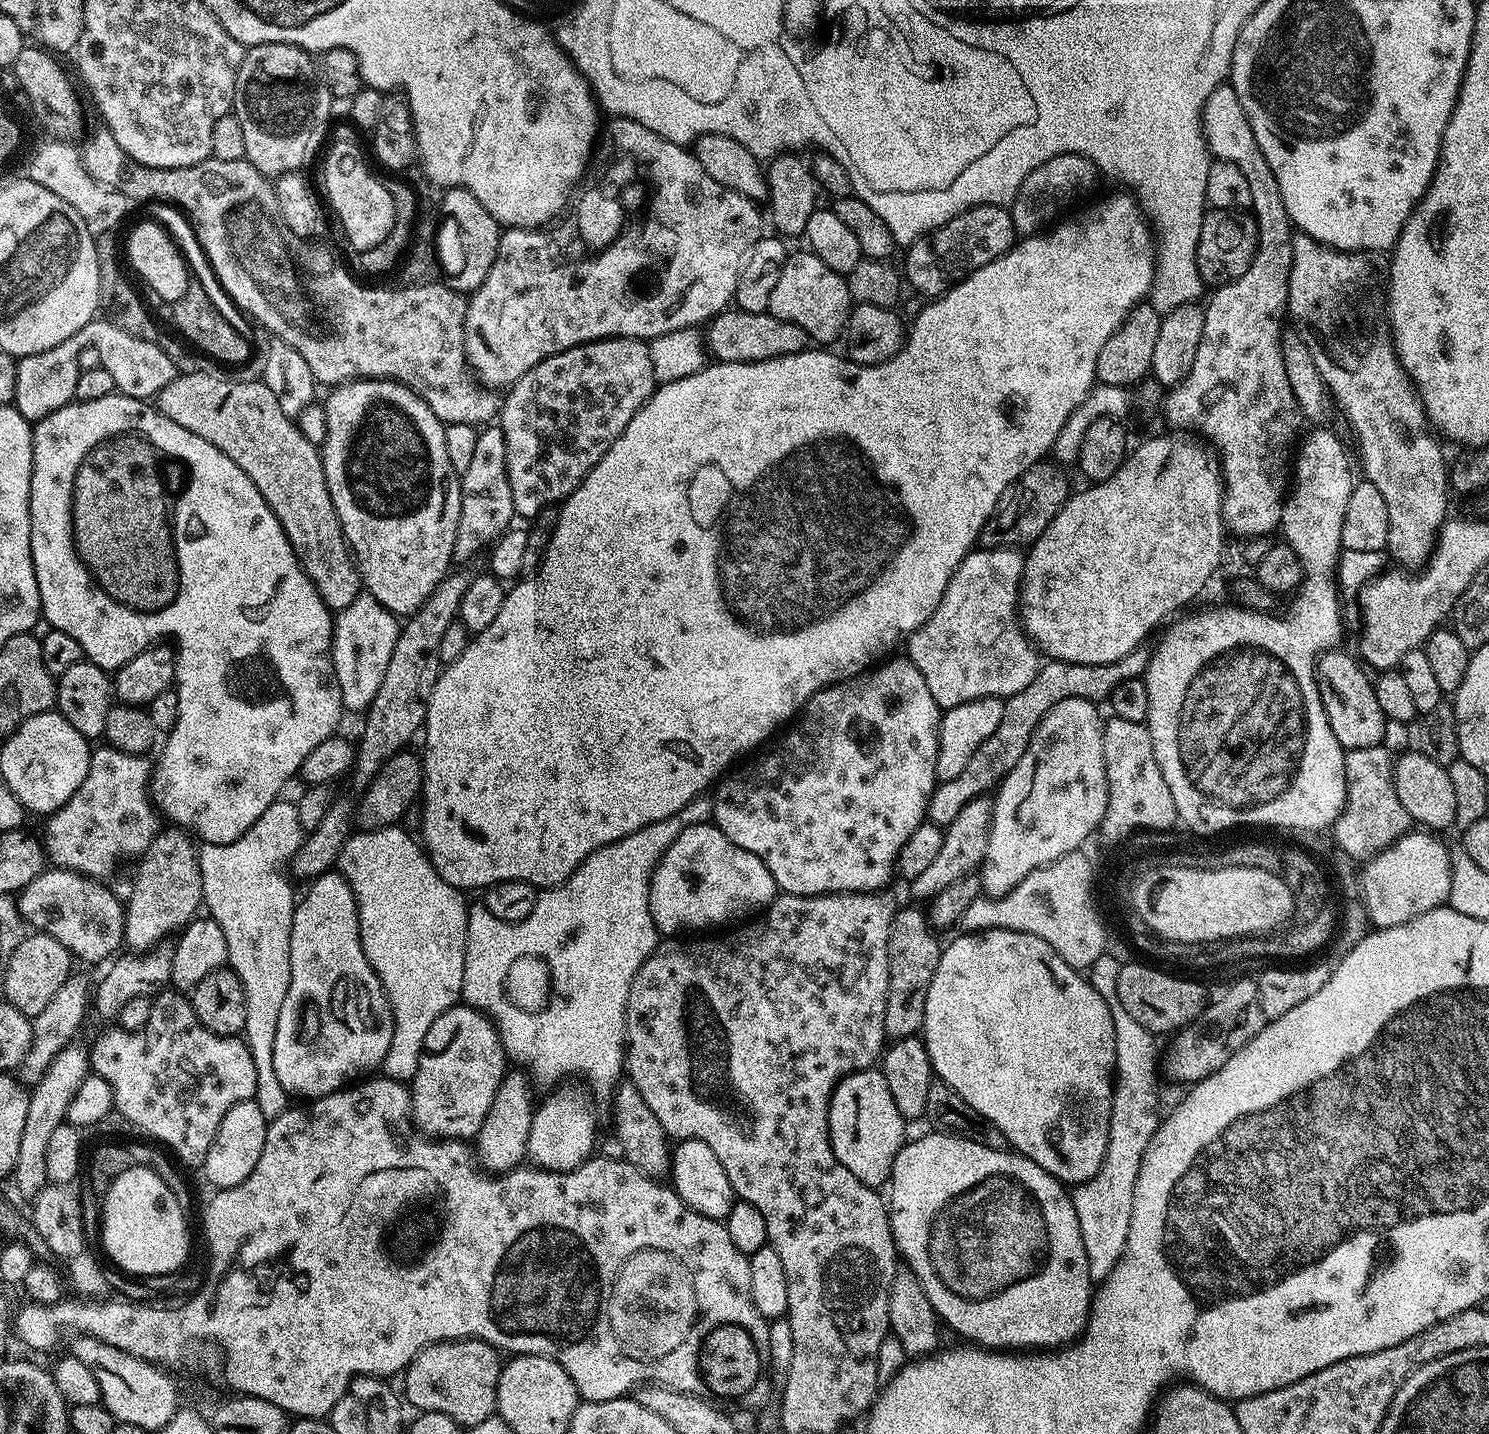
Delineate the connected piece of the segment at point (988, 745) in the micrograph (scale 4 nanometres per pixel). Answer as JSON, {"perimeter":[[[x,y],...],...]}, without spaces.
{"perimeter":[[[1137,650],[1126,654],[1118,662],[1109,664],[1068,664],[1065,660],[1049,659],[1041,667],[1034,682],[1030,682],[1030,686],[1018,690],[1018,694],[1004,700],[1002,722],[998,722],[998,730],[994,730],[994,734],[990,734],[990,738],[986,738],[986,742],[982,742],[982,746],[974,750],[974,758],[970,758],[966,770],[962,770],[958,778],[937,783],[936,789],[928,798],[927,819],[941,830],[947,828],[950,822],[954,822],[958,810],[966,806],[966,802],[991,793],[1004,776],[1010,774],[1014,766],[1018,766],[1018,758],[1026,754],[1026,746],[1034,730],[1055,704],[1066,698],[1082,698],[1093,702],[1107,701],[1119,684],[1143,677],[1148,667],[1148,658],[1147,651]]]}

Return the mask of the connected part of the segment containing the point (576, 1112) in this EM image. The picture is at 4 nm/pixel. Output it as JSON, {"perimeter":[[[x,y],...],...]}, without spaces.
{"perimeter":[[[568,1082],[565,1088],[552,1092],[544,1101],[539,1101],[532,1114],[530,1126],[530,1142],[528,1143],[527,1159],[535,1167],[545,1168],[548,1172],[569,1172],[582,1166],[593,1155],[592,1147],[596,1144],[596,1116],[592,1113],[592,1096],[584,1088]]]}

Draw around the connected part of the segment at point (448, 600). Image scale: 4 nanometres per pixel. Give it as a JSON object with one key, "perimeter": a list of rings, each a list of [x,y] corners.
{"perimeter":[[[449,571],[442,582],[434,586],[430,598],[426,598],[426,602],[422,602],[422,606],[403,621],[398,642],[394,642],[394,654],[390,654],[382,685],[365,711],[362,736],[356,744],[354,775],[362,784],[370,781],[385,761],[403,751],[409,745],[407,743],[423,729],[429,696],[442,671],[438,646],[442,646],[442,634],[457,623],[462,598],[466,598],[466,590],[473,577],[471,571],[456,571]]]}

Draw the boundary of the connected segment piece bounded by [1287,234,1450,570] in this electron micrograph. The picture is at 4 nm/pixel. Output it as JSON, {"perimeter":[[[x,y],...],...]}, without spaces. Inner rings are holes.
{"perimeter":[[[1293,235],[1287,315],[1302,342],[1310,346],[1310,354],[1314,354],[1314,362],[1318,365],[1318,374],[1322,374],[1328,383],[1333,401],[1344,407],[1356,431],[1360,460],[1364,463],[1363,475],[1374,482],[1378,494],[1382,494],[1382,502],[1386,502],[1387,555],[1402,563],[1399,565],[1418,570],[1432,555],[1440,525],[1449,515],[1450,464],[1447,459],[1444,461],[1444,452],[1432,437],[1433,429],[1424,401],[1407,369],[1401,364],[1396,345],[1392,343],[1390,317],[1386,311],[1389,272],[1387,255],[1378,252],[1337,252],[1309,236]]]}

